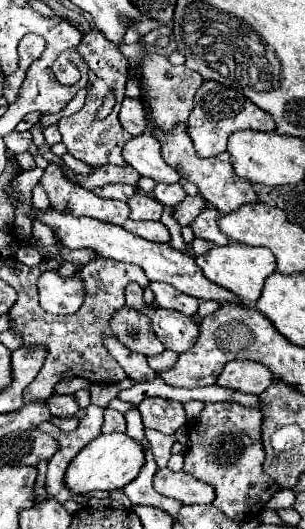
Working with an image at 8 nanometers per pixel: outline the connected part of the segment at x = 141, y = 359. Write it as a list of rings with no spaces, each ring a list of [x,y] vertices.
[[[103,334],[103,344],[109,350],[109,354],[119,362],[119,366],[127,372],[127,376],[131,380],[145,382],[145,380],[153,380],[155,378],[155,372],[149,368],[145,356],[139,356],[139,354],[131,352],[123,344],[119,344],[113,336],[107,336],[107,334]]]

